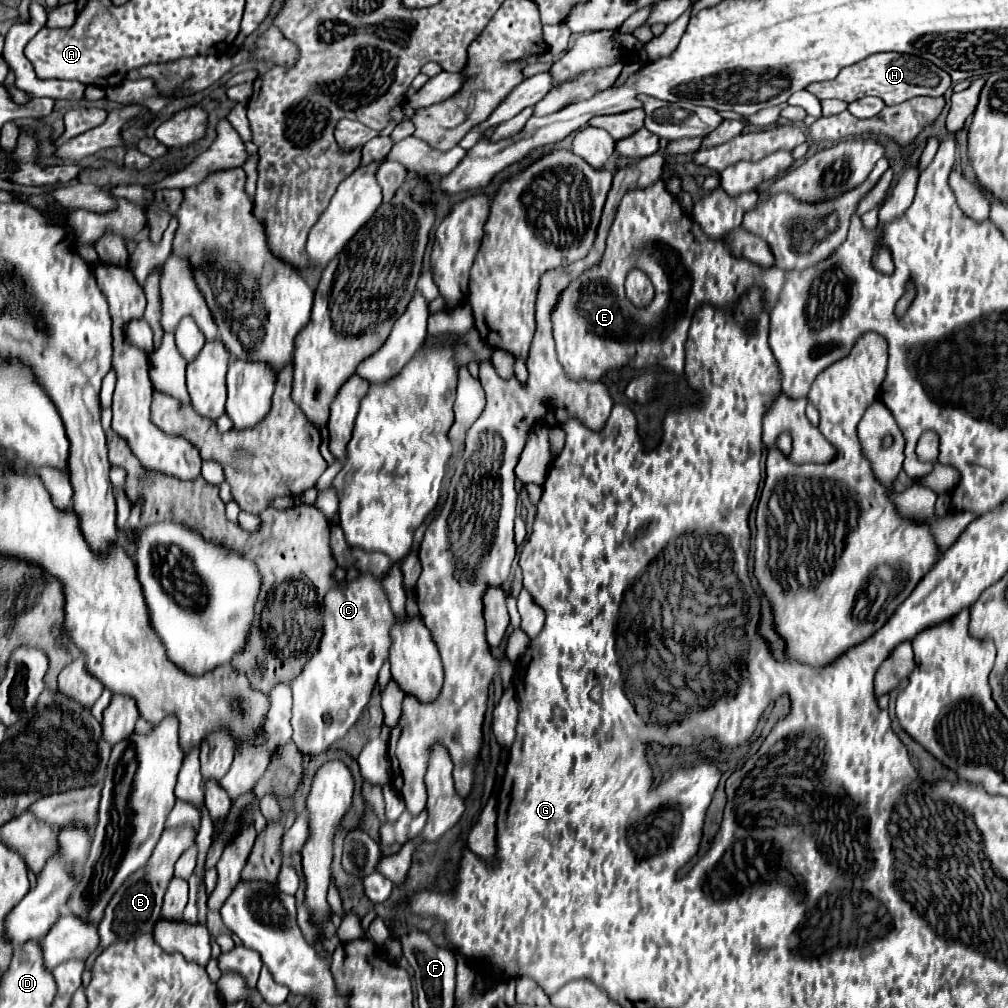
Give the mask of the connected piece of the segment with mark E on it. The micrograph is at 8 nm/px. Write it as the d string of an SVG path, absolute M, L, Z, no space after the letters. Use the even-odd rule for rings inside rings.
M659 180L651 188L629 190L617 208L601 262L589 266L561 292L561 304L553 310L551 320L557 344L557 360L569 380L593 382L611 368L631 366L641 370L651 364L659 364L681 374L685 358L683 344L693 310L697 306L713 304L715 308L731 310L737 306L739 298L755 286L765 290L763 296L767 314L779 302L779 294L785 284L783 270L777 266L763 268L747 258L735 258L723 240L705 236L687 216L683 234L681 222L669 214L673 202L675 198ZM699 232L701 238L695 238ZM633 268L643 270L653 282L653 306L667 304L669 308L641 310L629 302L623 282L627 272ZM661 298L667 302L661 302Z

